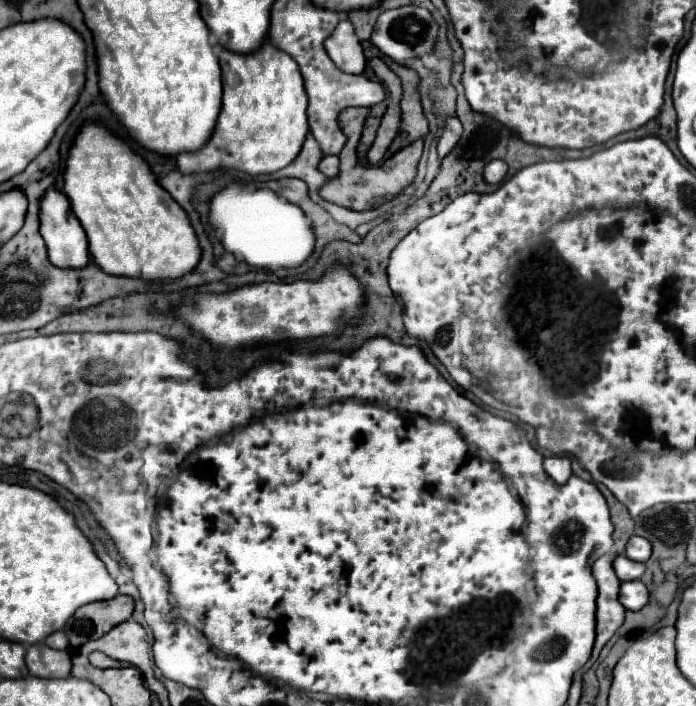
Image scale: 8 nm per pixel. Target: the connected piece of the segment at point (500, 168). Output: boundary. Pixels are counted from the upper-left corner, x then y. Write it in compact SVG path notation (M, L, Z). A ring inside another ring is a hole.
M501 159L489 161L487 167L483 169L483 179L489 185L499 185L499 181L503 181L505 175L507 175L507 163L503 163Z

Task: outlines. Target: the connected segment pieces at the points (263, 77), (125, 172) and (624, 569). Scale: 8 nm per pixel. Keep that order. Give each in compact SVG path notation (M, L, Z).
M269 37L257 51L235 53L219 49L219 63L223 71L223 103L213 129L211 139L197 151L183 151L177 155L177 167L183 173L215 171L215 169L237 169L243 173L273 173L287 167L303 147L303 139L309 133L307 123L307 93L303 89L303 77L291 55L277 49Z
M89 119L79 127L67 153L63 191L87 233L89 253L103 271L175 279L199 263L201 249L185 211L157 183L147 161L107 125Z
M617 555L613 559L613 569L615 569L615 575L619 577L619 581L631 581L631 579L641 579L643 575L643 563L637 563L637 561L631 561L627 559L625 555Z

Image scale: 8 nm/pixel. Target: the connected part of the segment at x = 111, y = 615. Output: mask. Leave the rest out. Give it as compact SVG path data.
M127 595L113 597L109 601L87 603L75 611L75 615L65 623L63 631L73 647L81 647L91 639L103 637L111 627L127 621L133 615L135 603Z

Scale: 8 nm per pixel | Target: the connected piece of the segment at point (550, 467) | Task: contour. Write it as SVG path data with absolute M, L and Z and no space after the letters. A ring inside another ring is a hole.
M559 455L547 457L547 459L543 461L543 467L545 467L547 475L549 475L557 485L567 483L567 479L571 477L571 461L569 461L569 457L559 457Z

